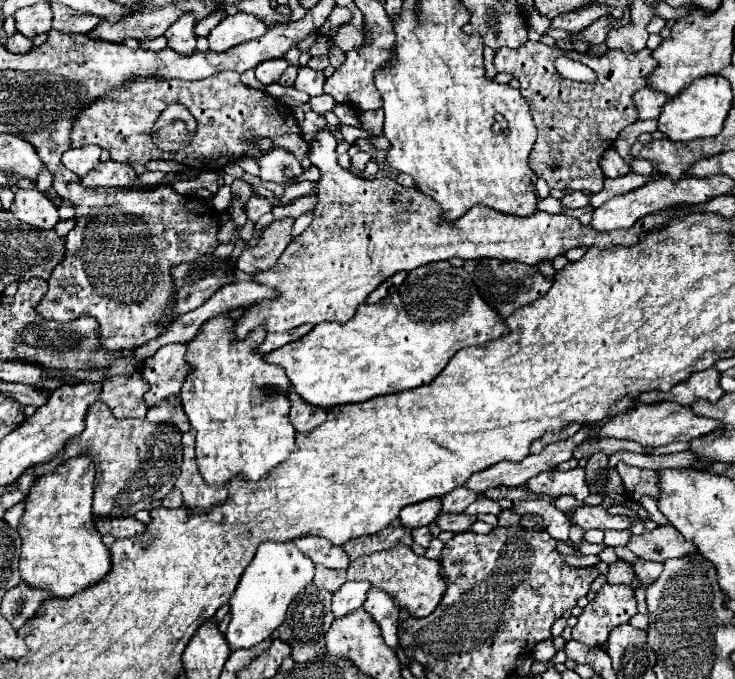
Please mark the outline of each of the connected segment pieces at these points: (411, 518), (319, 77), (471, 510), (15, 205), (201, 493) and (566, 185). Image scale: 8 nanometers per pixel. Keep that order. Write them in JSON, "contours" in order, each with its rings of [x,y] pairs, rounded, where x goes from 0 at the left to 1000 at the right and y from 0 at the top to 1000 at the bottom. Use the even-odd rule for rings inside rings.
{"contours":[[[[599,732],[596,735],[582,735],[582,738],[571,738],[566,744],[552,747],[550,753],[544,753],[544,767],[552,779],[563,782],[566,776],[577,776],[585,773],[596,758],[599,758]]],[[[408,99],[405,102],[405,113],[400,119],[400,128],[405,134],[416,134],[419,140],[438,140],[441,137],[441,108],[438,105],[430,105],[430,102],[422,102],[422,99]]],[[[650,732],[637,750],[634,750],[637,758],[650,758],[650,756],[669,756],[669,758],[678,758],[680,756],[680,747],[675,744],[675,738],[664,735],[664,732]]],[[[24,278],[14,302],[14,311],[27,325],[52,337],[71,337],[82,325],[73,299],[49,278]]],[[[261,635],[250,638],[248,658],[250,658],[250,679],[248,679],[248,697],[239,708],[239,720],[248,723],[250,744],[256,750],[286,750],[294,741],[305,741],[310,732],[307,717],[286,717],[275,705],[269,685],[267,685],[267,667],[264,667],[267,644]]],[[[716,60],[707,72],[678,72],[672,84],[678,105],[694,105],[707,119],[707,137],[721,152],[721,166],[732,187],[732,211],[720,228],[720,246],[746,270],[748,278],[803,281],[811,284],[822,275],[822,255],[814,243],[819,225],[833,216],[841,196],[868,178],[868,163],[860,149],[860,137],[879,125],[882,110],[893,102],[893,87],[884,72],[871,78],[827,75],[816,84],[767,75],[762,69],[746,69],[740,63]],[[770,81],[781,90],[800,93],[811,108],[811,122],[786,122],[765,116],[754,102],[756,84]]]]}

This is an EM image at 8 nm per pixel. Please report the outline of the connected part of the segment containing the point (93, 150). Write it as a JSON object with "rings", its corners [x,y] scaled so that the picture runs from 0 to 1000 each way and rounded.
{"rings":[[[120,214],[109,219],[93,219],[84,231],[84,240],[90,249],[103,255],[106,261],[114,261],[114,255],[125,252],[136,240],[136,216],[133,214]]]}

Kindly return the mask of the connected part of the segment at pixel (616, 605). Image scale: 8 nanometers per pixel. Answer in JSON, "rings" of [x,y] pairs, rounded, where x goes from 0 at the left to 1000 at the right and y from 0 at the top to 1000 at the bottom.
{"rings":[[[824,859],[814,870],[811,882],[795,894],[786,909],[786,920],[778,926],[778,941],[800,953],[819,953],[830,929],[846,918],[854,918],[865,903],[863,867]]]}

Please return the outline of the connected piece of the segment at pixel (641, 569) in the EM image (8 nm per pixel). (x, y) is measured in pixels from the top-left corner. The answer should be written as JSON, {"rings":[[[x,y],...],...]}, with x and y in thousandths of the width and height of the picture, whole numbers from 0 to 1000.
{"rings":[[[865,823],[863,841],[865,841],[868,853],[871,853],[871,865],[879,867],[882,862],[887,862],[887,856],[893,856],[893,850],[898,847],[898,838],[901,838],[901,829],[879,826],[879,823]]]}

